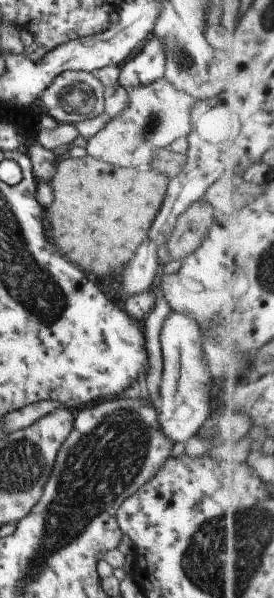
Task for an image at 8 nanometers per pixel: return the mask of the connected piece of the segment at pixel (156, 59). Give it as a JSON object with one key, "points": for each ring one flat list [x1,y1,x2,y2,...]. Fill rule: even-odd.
{"points":[[149,37,147,44,127,62,119,65,118,88,129,90,153,84,163,77,165,54,156,38]]}

